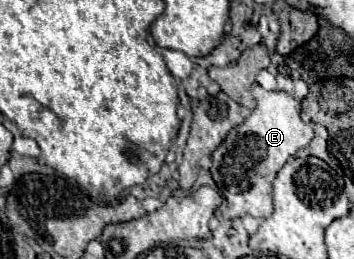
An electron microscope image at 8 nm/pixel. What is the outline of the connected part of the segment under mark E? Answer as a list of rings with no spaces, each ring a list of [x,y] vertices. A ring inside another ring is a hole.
[[[253,84],[251,92],[257,100],[255,110],[241,126],[233,128],[221,146],[213,152],[211,176],[229,204],[231,218],[245,214],[255,218],[269,218],[273,214],[271,182],[283,164],[295,158],[291,156],[299,148],[305,148],[313,138],[313,128],[301,120],[301,106],[291,94],[283,90],[267,92],[259,84]]]

